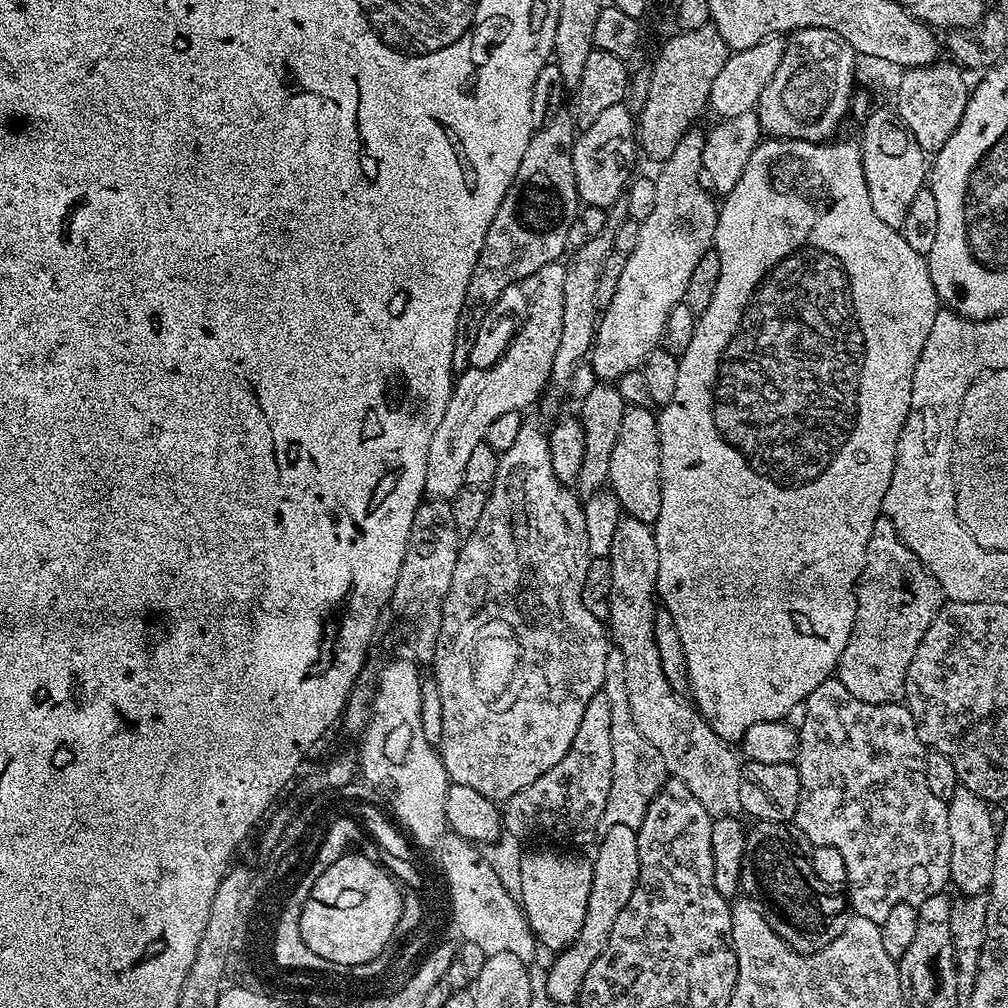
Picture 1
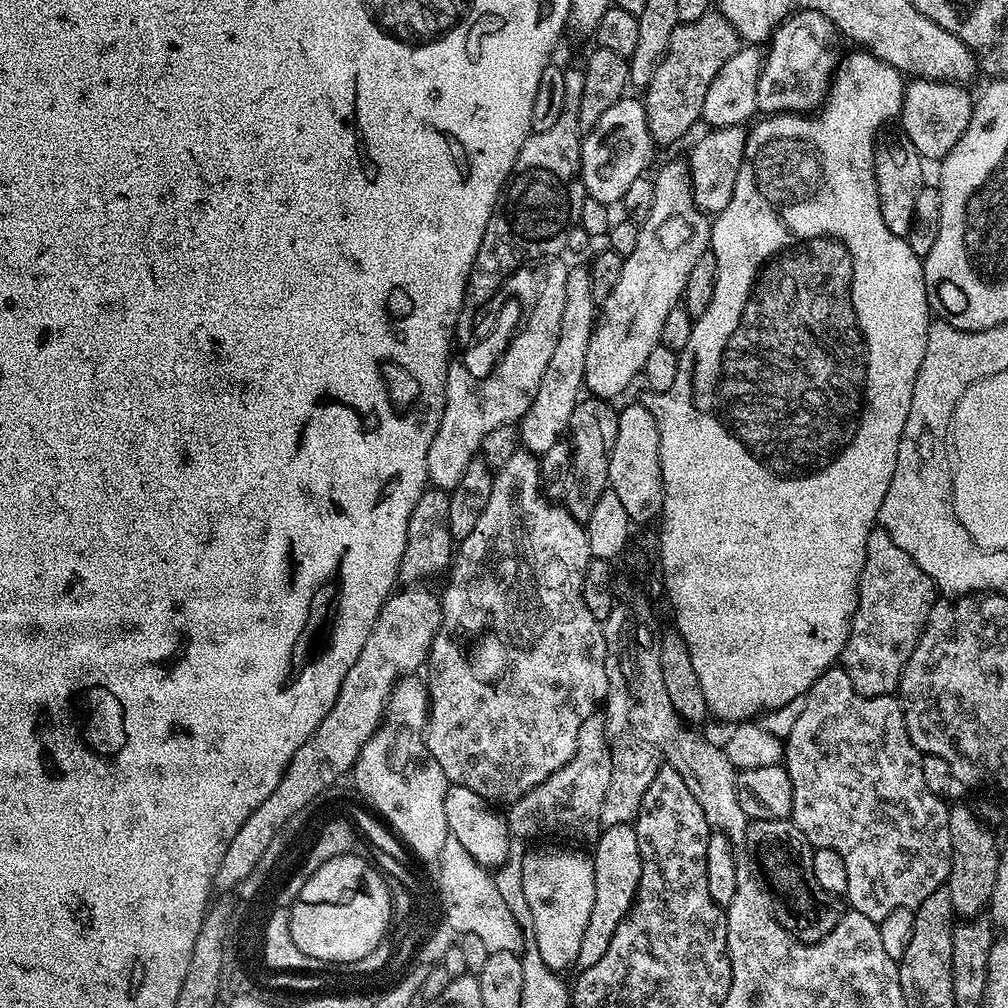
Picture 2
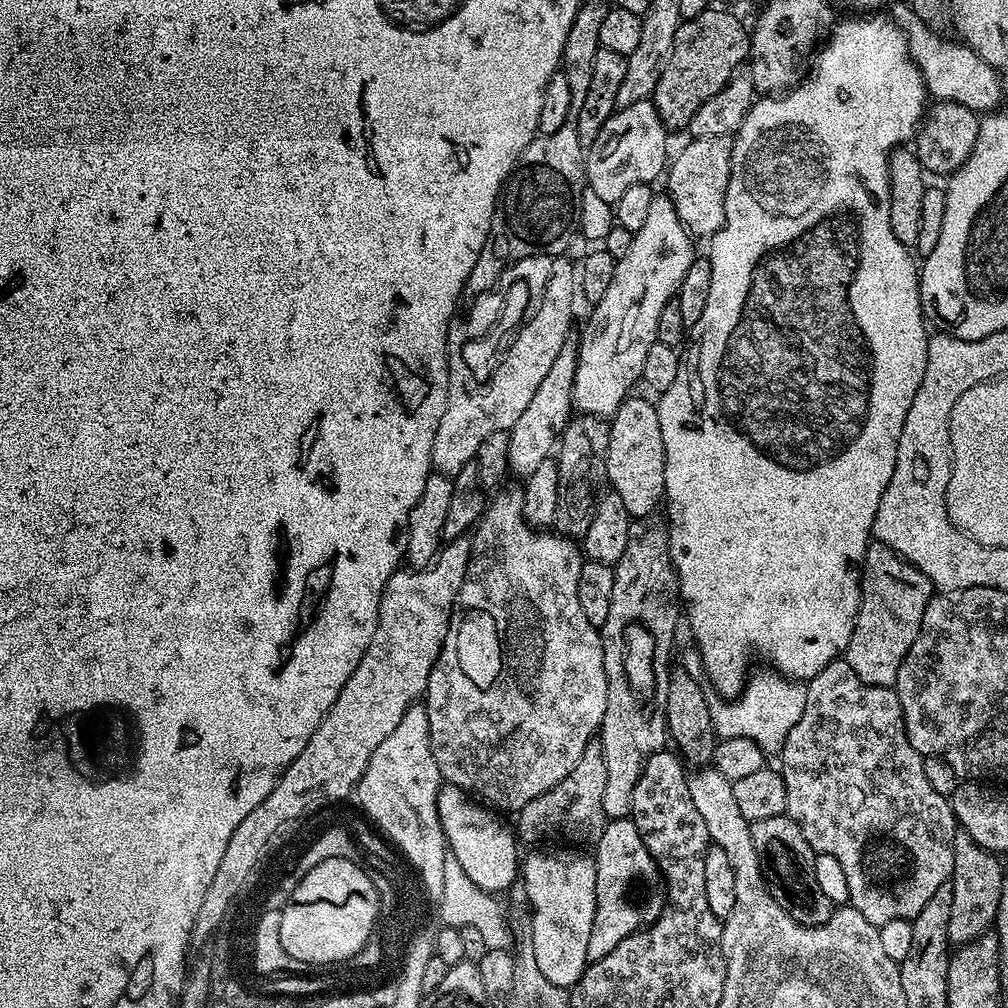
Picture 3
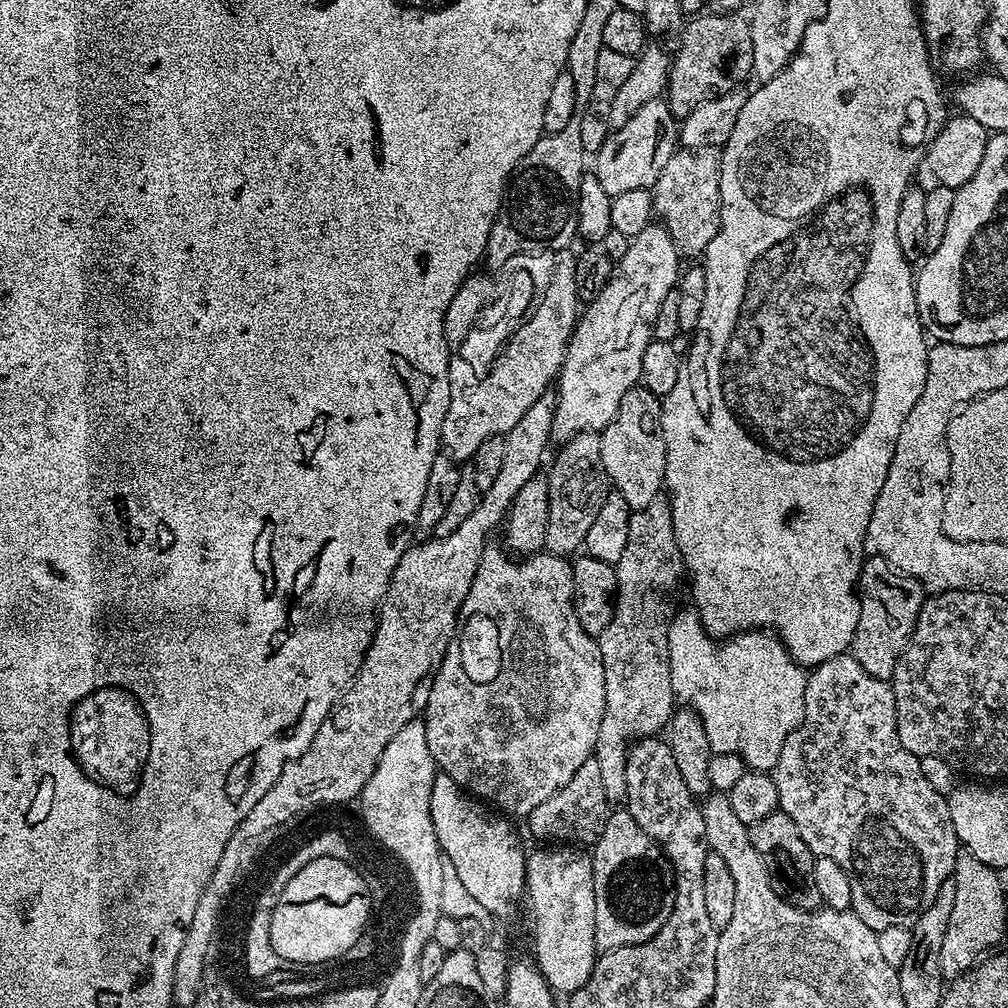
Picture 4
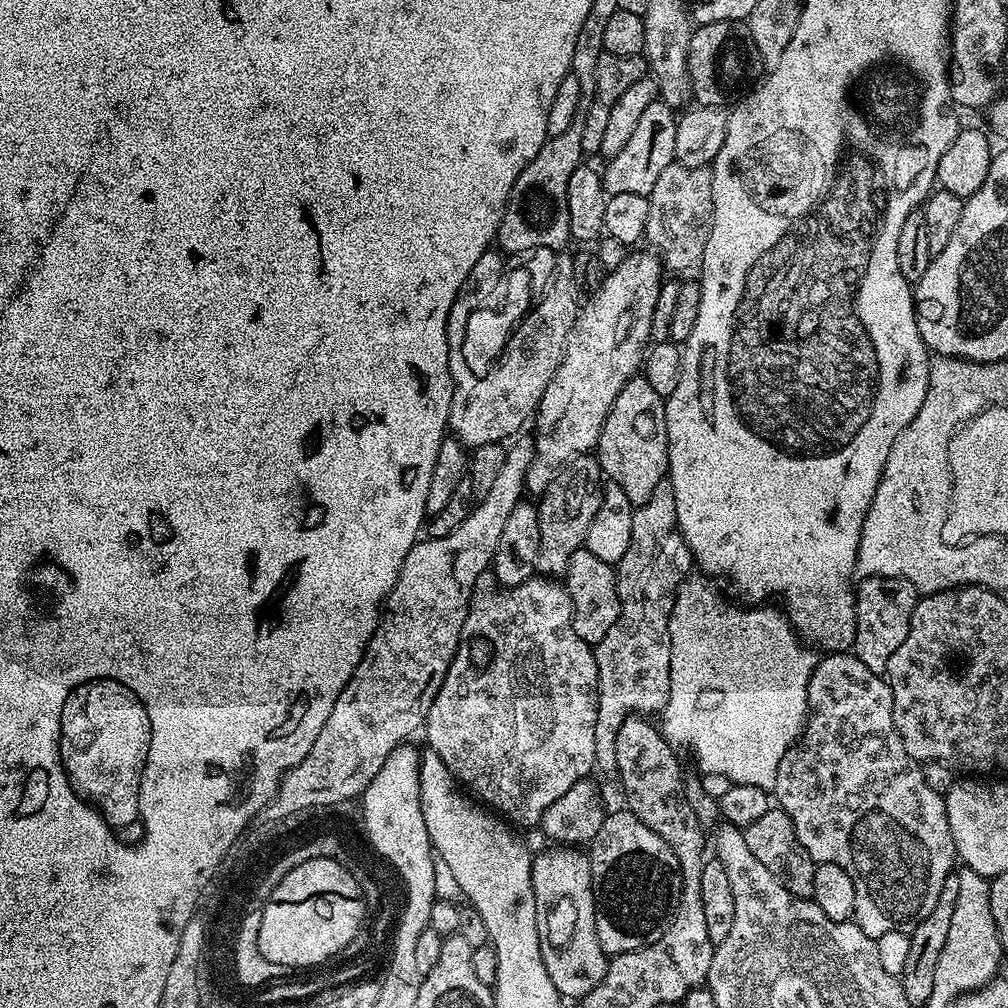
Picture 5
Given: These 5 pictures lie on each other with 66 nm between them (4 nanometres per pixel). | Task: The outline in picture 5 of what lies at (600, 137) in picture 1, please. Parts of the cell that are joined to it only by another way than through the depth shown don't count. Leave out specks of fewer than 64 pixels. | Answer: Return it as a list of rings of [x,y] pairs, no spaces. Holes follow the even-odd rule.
[[[657,99],[646,106],[642,119],[638,122],[638,127],[634,129],[634,134],[618,150],[616,156],[607,161],[608,164],[602,168],[604,177],[604,191],[609,196],[614,194],[642,194],[648,196],[654,190],[654,182],[658,182],[662,170],[670,166],[676,158],[674,150],[674,134],[676,133],[677,113],[669,104],[663,100]]]

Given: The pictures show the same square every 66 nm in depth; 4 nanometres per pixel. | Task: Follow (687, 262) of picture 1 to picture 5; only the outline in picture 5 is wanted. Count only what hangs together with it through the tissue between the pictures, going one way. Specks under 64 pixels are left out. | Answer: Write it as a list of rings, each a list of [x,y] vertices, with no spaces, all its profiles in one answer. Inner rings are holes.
[[[633,251],[622,262],[622,266],[618,266],[618,270],[607,273],[599,290],[589,295],[576,313],[576,321],[564,343],[564,357],[560,360],[550,386],[546,386],[540,399],[539,409],[534,416],[536,458],[528,471],[526,488],[529,493],[544,493],[548,489],[548,484],[556,477],[557,470],[563,468],[576,456],[591,453],[595,449],[596,441],[602,434],[602,426],[622,386],[626,386],[626,382],[641,371],[642,357],[650,340],[654,302],[658,302],[658,290],[666,276],[659,255],[655,251],[647,251]]]

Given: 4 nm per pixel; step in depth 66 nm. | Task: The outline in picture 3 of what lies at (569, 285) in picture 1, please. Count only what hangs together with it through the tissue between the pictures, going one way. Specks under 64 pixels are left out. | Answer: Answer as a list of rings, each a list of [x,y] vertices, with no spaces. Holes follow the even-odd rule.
[[[569,338],[558,350],[558,356],[554,358],[554,362],[550,362],[550,371],[546,373],[546,378],[542,378],[534,398],[530,398],[526,410],[522,410],[518,422],[514,422],[514,426],[508,432],[510,442],[508,466],[513,473],[517,472],[520,478],[529,476],[543,460],[553,455],[560,436],[564,433],[564,427],[572,419],[574,415],[572,387],[577,366],[578,344],[575,339]]]

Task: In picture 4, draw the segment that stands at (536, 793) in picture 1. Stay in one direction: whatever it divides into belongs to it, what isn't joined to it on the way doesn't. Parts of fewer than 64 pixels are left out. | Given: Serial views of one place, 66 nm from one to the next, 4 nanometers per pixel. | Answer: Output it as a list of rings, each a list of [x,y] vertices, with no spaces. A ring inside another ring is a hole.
[[[596,759],[582,762],[578,770],[574,770],[574,778],[558,790],[558,794],[550,794],[546,802],[534,806],[534,810],[526,818],[528,828],[540,842],[555,842],[560,846],[591,846],[602,838],[602,829],[608,821],[610,801],[606,798],[606,790],[602,786],[602,773]]]

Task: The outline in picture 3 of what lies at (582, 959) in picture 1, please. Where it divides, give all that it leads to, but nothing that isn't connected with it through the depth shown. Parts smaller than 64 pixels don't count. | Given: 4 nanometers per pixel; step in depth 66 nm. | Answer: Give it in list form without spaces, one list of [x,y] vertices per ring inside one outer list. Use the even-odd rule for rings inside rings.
[[[631,818],[609,820],[602,838],[594,845],[596,862],[596,909],[594,926],[590,926],[590,946],[586,946],[589,961],[601,960],[630,934],[647,928],[664,913],[666,889],[660,867],[654,862],[638,826]]]

